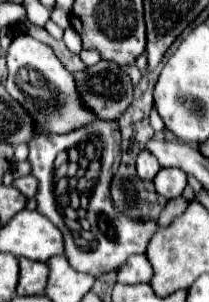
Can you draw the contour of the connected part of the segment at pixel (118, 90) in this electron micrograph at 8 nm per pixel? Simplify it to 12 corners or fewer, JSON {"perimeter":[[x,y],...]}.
{"perimeter":[[111,61],[73,73],[97,119],[133,101],[129,75]]}

